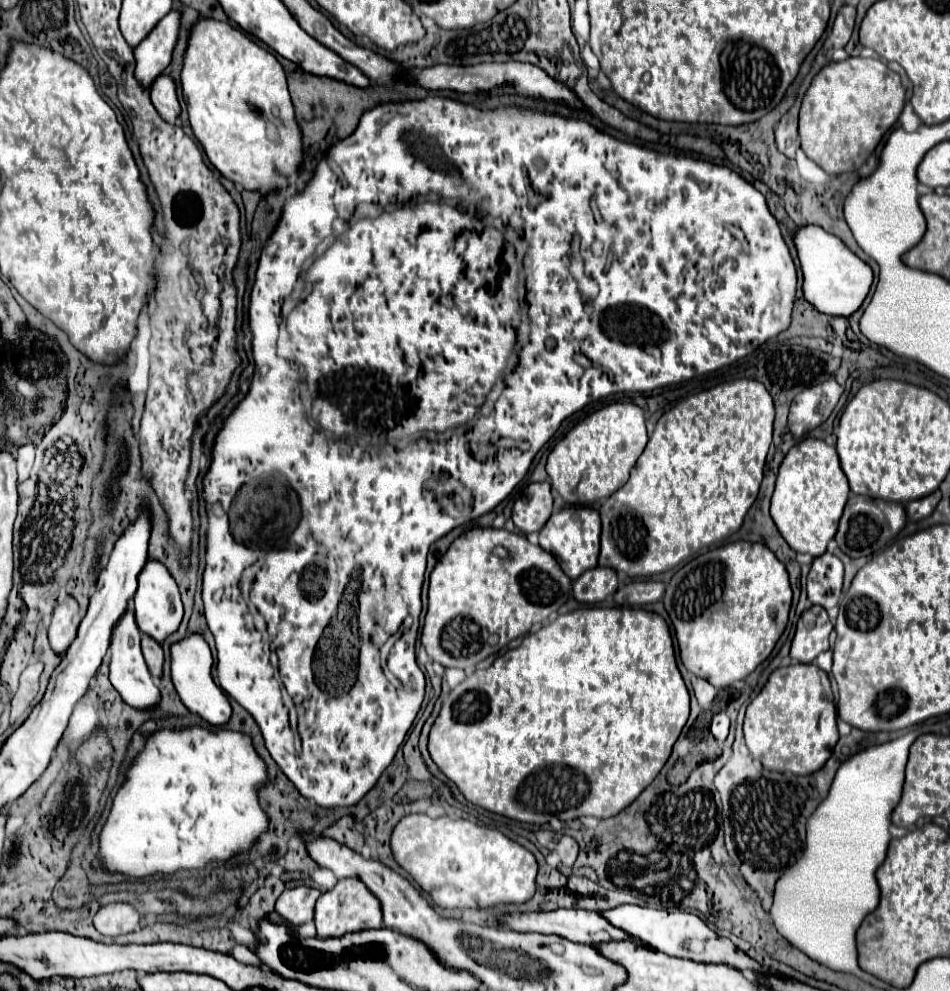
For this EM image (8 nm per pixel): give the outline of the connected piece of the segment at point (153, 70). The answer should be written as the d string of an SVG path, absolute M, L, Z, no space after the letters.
M170 11L160 25L134 49L136 69L134 77L140 81L144 89L150 89L154 79L170 65L172 49L178 41L178 27L180 27L180 13Z

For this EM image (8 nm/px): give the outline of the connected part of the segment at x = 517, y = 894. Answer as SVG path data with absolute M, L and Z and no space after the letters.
M406 815L394 827L390 847L398 865L408 871L442 909L524 903L530 901L536 889L536 857L500 831L466 819Z

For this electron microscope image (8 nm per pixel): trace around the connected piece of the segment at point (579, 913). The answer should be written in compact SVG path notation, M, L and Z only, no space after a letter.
M556 909L548 913L514 913L514 915L506 915L506 925L510 925L514 931L544 933L544 935L554 933L574 943L586 943L586 945L600 945L606 941L634 941L634 937L626 937L622 929L610 925L596 911L582 911L582 909Z

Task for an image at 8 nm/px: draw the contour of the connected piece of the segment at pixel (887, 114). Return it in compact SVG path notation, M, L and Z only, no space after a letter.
M848 57L824 65L808 87L800 107L800 143L808 159L828 175L856 171L866 163L882 135L896 123L904 107L904 87L900 75L890 71L880 59Z

